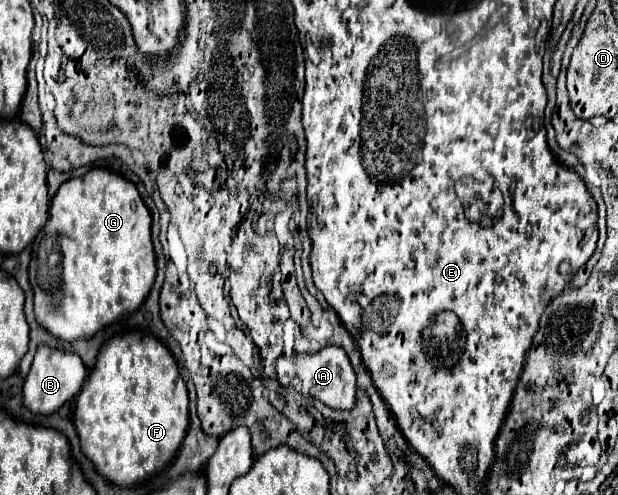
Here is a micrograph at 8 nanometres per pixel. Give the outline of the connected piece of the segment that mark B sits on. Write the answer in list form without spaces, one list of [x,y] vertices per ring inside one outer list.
[[[39,346],[37,352],[35,352],[31,370],[25,378],[23,402],[33,414],[53,414],[67,400],[71,400],[79,394],[85,378],[87,378],[87,368],[77,354],[55,350],[55,348],[49,348],[49,346]]]

